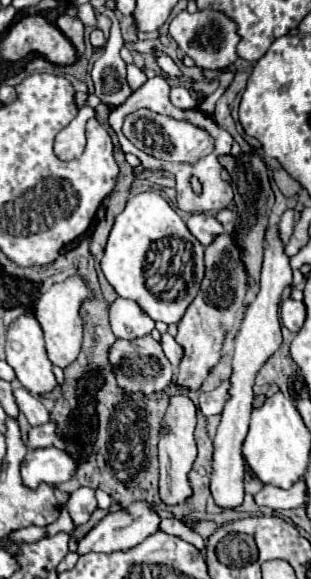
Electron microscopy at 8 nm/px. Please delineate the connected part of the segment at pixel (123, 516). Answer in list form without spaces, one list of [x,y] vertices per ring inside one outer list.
[[[134,501],[128,507],[112,509],[84,539],[78,543],[78,553],[84,555],[84,551],[100,551],[100,553],[112,553],[112,551],[126,551],[128,547],[134,547],[142,543],[148,535],[156,533],[160,527],[160,515],[148,501]]]

